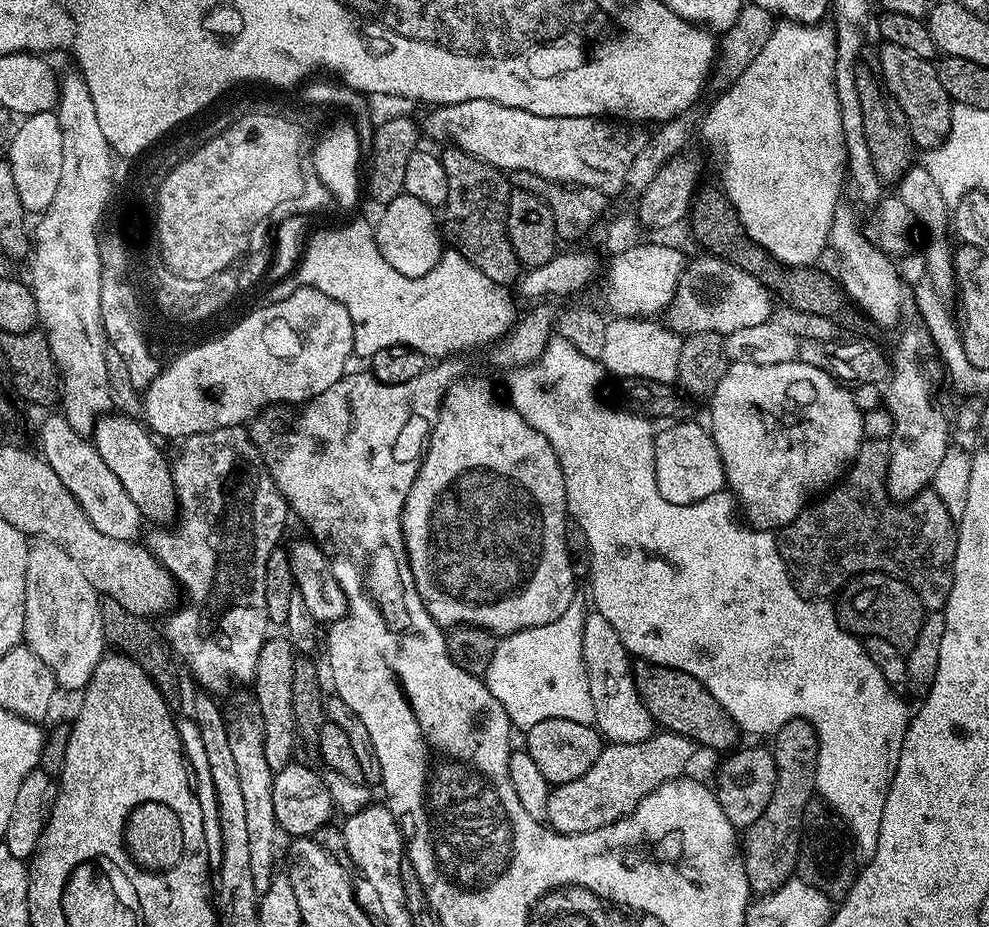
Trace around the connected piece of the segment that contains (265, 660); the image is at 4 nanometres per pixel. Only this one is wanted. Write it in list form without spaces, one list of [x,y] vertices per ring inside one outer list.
[[[273,635],[265,640],[258,654],[254,677],[254,685],[256,684],[254,704],[260,713],[260,721],[264,727],[266,766],[270,766],[274,774],[281,772],[287,764],[293,763],[294,753],[298,748],[294,726],[294,662],[297,653],[292,643],[288,641],[287,635],[279,635]]]

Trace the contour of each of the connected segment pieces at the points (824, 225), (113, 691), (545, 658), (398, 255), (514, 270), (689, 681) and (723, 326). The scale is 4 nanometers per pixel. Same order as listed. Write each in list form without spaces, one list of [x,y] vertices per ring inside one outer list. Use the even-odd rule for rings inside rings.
[[[781,19],[773,23],[770,38],[766,38],[766,46],[758,50],[758,54],[746,66],[740,77],[727,85],[728,89],[713,102],[704,116],[704,121],[698,124],[698,136],[708,143],[710,151],[716,155],[720,163],[719,187],[725,196],[731,200],[734,210],[740,219],[740,226],[745,236],[754,244],[759,244],[765,252],[775,259],[781,260],[784,266],[812,266],[817,263],[823,252],[826,252],[830,222],[834,218],[834,210],[841,203],[840,187],[846,184],[846,161],[848,155],[844,149],[844,135],[842,134],[842,114],[838,106],[838,96],[834,90],[834,58],[836,57],[836,33],[827,23],[795,24],[793,20]]]
[[[106,654],[98,662],[80,698],[76,721],[72,720],[70,724],[65,766],[58,777],[60,793],[57,796],[55,793],[43,832],[47,836],[62,836],[62,830],[72,828],[74,822],[80,820],[80,812],[110,812],[110,820],[90,820],[92,824],[96,822],[100,826],[102,822],[102,826],[109,828],[110,822],[118,818],[116,812],[127,813],[128,808],[152,801],[170,806],[170,810],[178,814],[178,822],[184,831],[185,853],[192,854],[197,848],[199,851],[204,842],[203,818],[194,791],[194,780],[188,777],[190,769],[184,759],[184,749],[180,746],[180,735],[176,733],[174,713],[146,670],[126,655]]]
[[[546,623],[538,625],[538,630],[522,630],[511,632],[497,643],[487,668],[482,673],[485,686],[494,694],[498,702],[502,702],[513,727],[521,730],[533,728],[546,718],[566,718],[567,721],[582,722],[593,725],[596,720],[594,702],[590,692],[580,692],[580,676],[576,676],[576,668],[568,668],[572,660],[568,660],[568,636],[556,628],[548,628]]]
[[[403,192],[386,204],[381,212],[382,218],[374,230],[379,253],[392,269],[404,277],[424,277],[437,265],[444,251],[440,226],[434,218],[435,211],[413,195]]]
[[[448,146],[445,149],[439,155],[443,169],[446,170],[447,180],[447,202],[442,209],[442,215],[446,220],[446,222],[443,220],[442,224],[445,239],[471,265],[478,270],[482,270],[482,274],[486,274],[486,278],[490,278],[494,283],[501,286],[513,285],[522,275],[522,265],[517,255],[514,254],[513,247],[510,246],[508,227],[506,226],[506,210],[509,208],[511,184],[508,182],[505,173],[490,166],[489,163],[482,162],[481,159],[466,154],[460,148]]]
[[[641,659],[633,663],[632,677],[640,701],[661,729],[686,736],[697,745],[705,744],[708,748],[733,747],[731,744],[735,742],[736,736],[738,737],[736,723],[720,709],[710,690],[706,690],[706,686],[702,686],[696,678],[682,670],[674,670],[661,664],[650,664]]]
[[[699,254],[687,261],[684,272],[680,275],[680,281],[676,287],[676,293],[666,309],[667,327],[677,334],[690,332],[718,332],[727,334],[734,330],[743,330],[745,326],[758,326],[770,319],[774,311],[774,303],[768,297],[764,289],[765,281],[761,277],[747,273],[744,268],[732,264],[729,260],[723,260],[721,256],[711,254]]]

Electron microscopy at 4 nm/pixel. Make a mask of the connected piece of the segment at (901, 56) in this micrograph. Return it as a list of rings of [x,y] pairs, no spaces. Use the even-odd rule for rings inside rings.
[[[883,43],[880,46],[881,81],[885,89],[898,102],[906,114],[908,129],[913,143],[922,150],[929,150],[944,142],[951,124],[951,112],[954,102],[942,89],[938,79],[936,65],[931,60],[918,58],[916,54],[903,50],[902,46]]]

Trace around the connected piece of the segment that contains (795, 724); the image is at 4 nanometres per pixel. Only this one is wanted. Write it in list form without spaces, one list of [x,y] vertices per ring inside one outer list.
[[[791,720],[776,731],[770,751],[776,767],[774,794],[762,810],[762,818],[743,833],[742,855],[748,875],[748,887],[753,893],[767,894],[778,891],[786,881],[793,879],[800,849],[800,819],[806,802],[814,798],[816,787],[816,759],[820,743],[812,724],[805,720]]]

